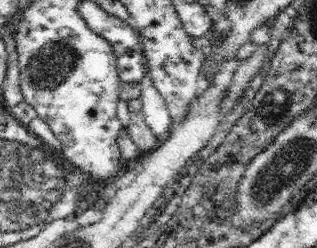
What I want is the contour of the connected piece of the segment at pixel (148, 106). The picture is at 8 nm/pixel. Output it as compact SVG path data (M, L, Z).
M143 56L144 78L140 80L141 92L139 99L142 101L143 115L146 124L152 129L156 138L164 142L172 128L171 116L164 100L154 83L149 79L147 59Z

